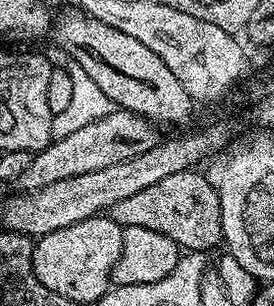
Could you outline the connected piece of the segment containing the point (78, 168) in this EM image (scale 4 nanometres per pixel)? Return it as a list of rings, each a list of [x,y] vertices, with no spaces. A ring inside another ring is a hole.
[[[113,108],[110,115],[94,119],[94,123],[86,123],[86,127],[70,135],[53,139],[45,149],[35,154],[30,167],[22,171],[19,188],[31,191],[38,187],[50,187],[50,183],[58,183],[58,179],[74,179],[74,175],[86,175],[86,171],[102,171],[102,167],[134,159],[134,155],[142,155],[142,151],[150,151],[150,147],[156,145],[156,132],[157,126],[142,115],[132,113],[129,109]]]

